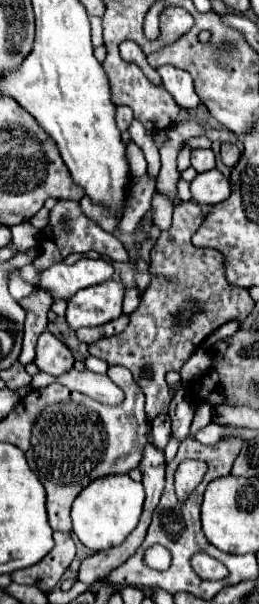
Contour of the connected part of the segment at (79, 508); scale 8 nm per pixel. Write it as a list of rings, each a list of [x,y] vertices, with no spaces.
[[[108,475],[90,483],[72,505],[72,525],[74,533],[82,545],[90,551],[106,551],[108,547],[118,547],[136,527],[144,503],[142,483],[132,481],[128,475]]]

